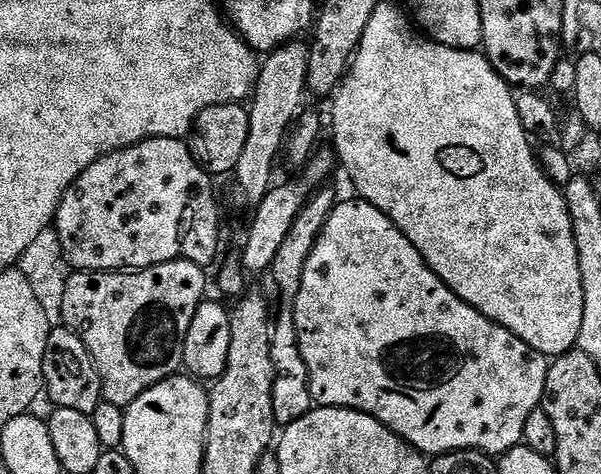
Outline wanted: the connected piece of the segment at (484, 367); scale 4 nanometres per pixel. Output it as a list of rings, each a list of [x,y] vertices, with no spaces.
[[[362,200],[340,201],[329,216],[305,272],[301,276],[301,292],[295,301],[295,323],[301,356],[307,365],[307,375],[311,381],[311,400],[316,407],[340,406],[346,410],[359,410],[373,416],[385,424],[399,438],[414,446],[424,456],[448,454],[451,450],[482,450],[488,456],[502,456],[523,442],[525,420],[529,412],[540,409],[549,359],[546,354],[538,354],[529,344],[525,344],[513,332],[490,322],[481,312],[477,312],[467,302],[462,302],[425,264],[421,252],[409,244],[407,237],[373,204]]]

